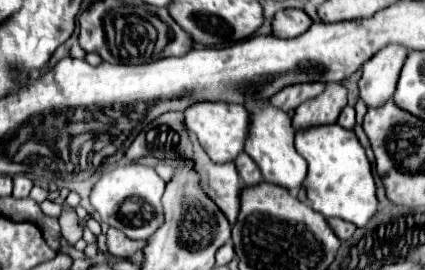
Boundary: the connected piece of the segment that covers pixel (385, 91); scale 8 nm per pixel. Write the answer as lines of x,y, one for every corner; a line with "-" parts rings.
386,46
362,66
358,96
368,108
382,106
394,96
406,54
408,50
404,50
404,46

